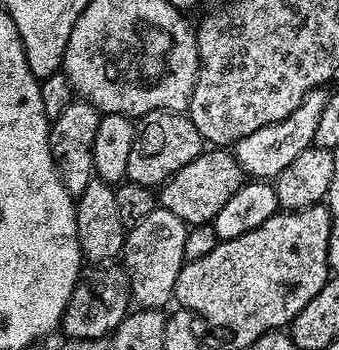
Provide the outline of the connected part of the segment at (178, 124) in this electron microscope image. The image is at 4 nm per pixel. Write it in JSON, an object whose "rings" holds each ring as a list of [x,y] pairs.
{"rings":[[[150,112],[141,117],[137,125],[132,150],[128,154],[126,180],[132,184],[142,184],[146,188],[157,189],[176,170],[188,166],[204,151],[204,141],[200,130],[190,121],[189,115],[181,112]]]}

